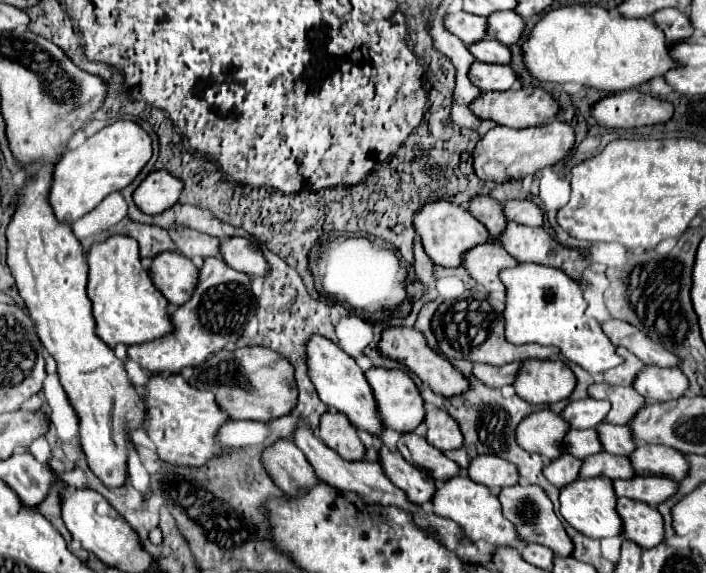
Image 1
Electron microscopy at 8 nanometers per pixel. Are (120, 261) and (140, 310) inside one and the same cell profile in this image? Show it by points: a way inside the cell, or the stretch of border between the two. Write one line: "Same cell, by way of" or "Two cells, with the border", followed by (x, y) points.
Same cell, by way of (130, 286)

